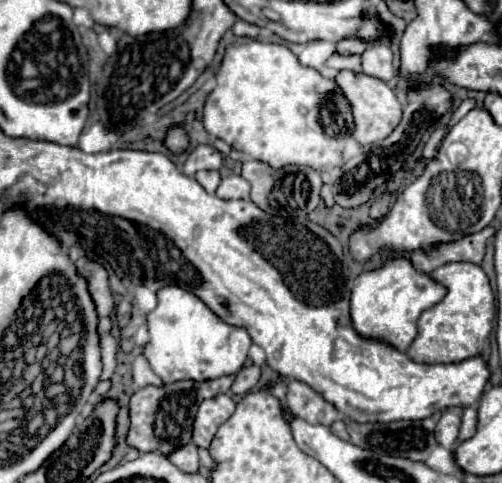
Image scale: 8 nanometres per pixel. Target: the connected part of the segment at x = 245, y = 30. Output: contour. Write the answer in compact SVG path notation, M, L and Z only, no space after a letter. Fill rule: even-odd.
M236 20L234 26L230 28L230 32L236 34L236 36L250 36L250 38L256 38L258 32L260 32L260 28L254 26L254 24L248 24L248 22L244 22L244 20Z

